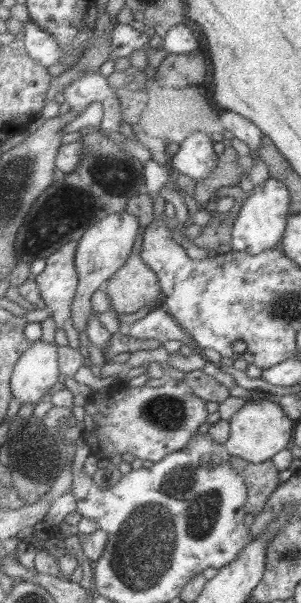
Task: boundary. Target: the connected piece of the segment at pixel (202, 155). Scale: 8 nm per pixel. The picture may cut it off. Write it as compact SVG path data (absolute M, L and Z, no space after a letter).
M190 133L175 154L168 155L168 166L175 173L183 174L192 181L201 182L215 170L218 155L213 152L212 141L205 133Z

